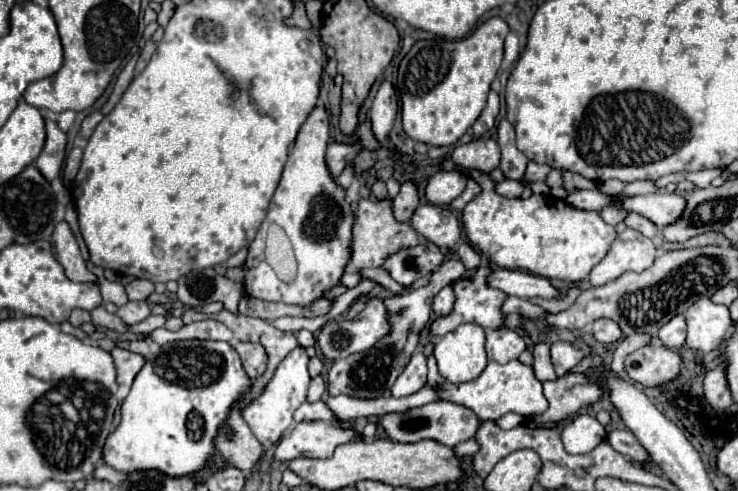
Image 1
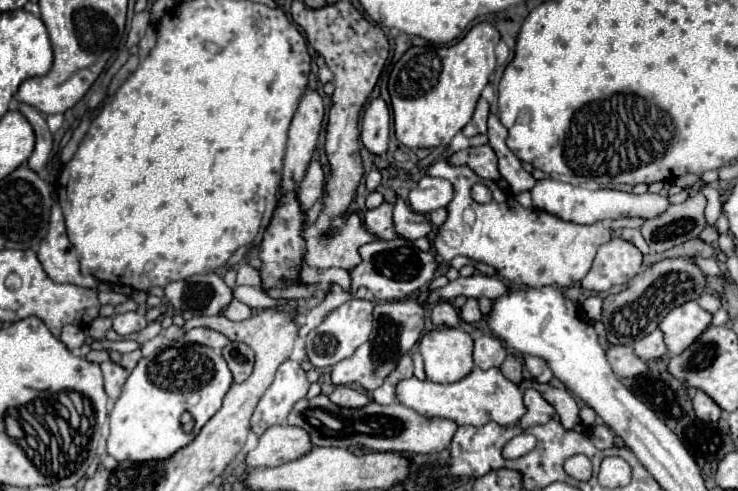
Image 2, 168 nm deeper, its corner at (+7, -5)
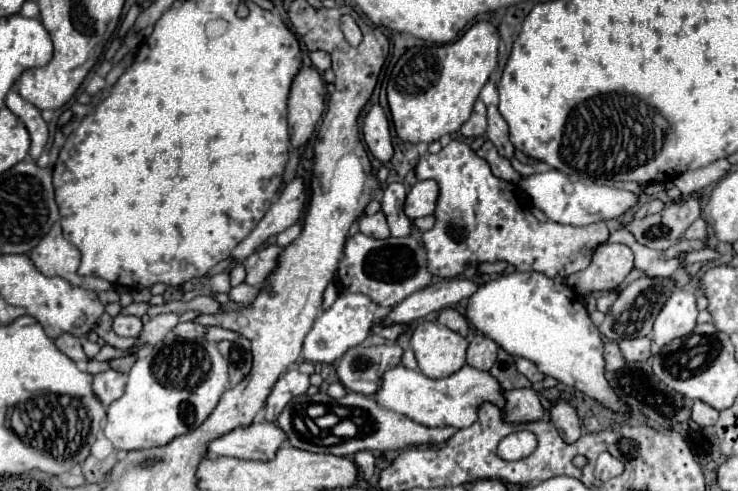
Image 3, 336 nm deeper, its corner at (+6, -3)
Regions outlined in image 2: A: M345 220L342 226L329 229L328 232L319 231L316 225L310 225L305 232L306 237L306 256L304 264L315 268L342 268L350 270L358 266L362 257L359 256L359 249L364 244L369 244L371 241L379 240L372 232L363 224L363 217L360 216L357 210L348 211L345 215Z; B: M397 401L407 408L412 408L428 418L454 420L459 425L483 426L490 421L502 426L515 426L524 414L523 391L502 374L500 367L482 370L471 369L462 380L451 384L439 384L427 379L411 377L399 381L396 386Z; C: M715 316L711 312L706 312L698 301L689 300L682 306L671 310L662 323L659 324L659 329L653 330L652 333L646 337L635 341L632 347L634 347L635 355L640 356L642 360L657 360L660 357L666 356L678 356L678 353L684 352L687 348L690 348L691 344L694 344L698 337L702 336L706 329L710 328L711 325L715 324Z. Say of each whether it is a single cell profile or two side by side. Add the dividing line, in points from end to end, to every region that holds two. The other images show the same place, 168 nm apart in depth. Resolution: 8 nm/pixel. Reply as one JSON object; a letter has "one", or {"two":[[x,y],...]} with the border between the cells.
{"A":"one","B":"one","C":{"two":[[658,329],[664,336],[668,355]]}}

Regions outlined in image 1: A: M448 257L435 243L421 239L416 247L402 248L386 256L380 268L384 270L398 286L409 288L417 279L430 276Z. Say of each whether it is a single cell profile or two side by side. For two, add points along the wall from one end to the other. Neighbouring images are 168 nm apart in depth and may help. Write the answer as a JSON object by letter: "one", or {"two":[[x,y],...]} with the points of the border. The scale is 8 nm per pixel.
{"A":"one"}

